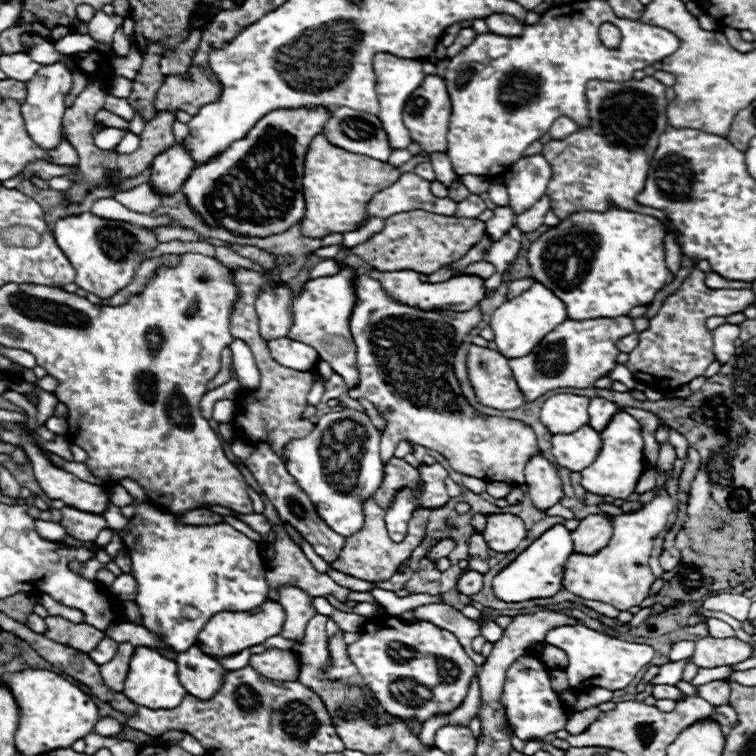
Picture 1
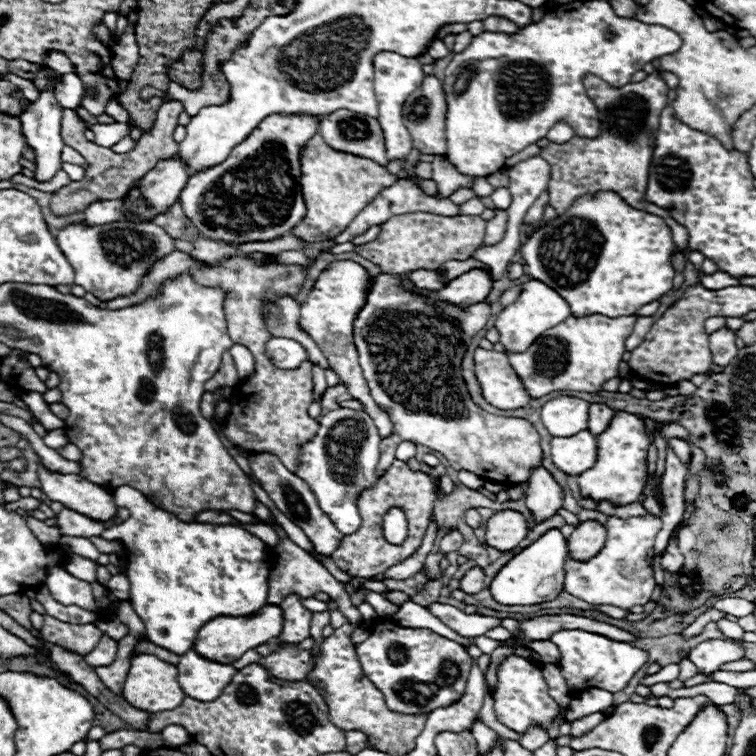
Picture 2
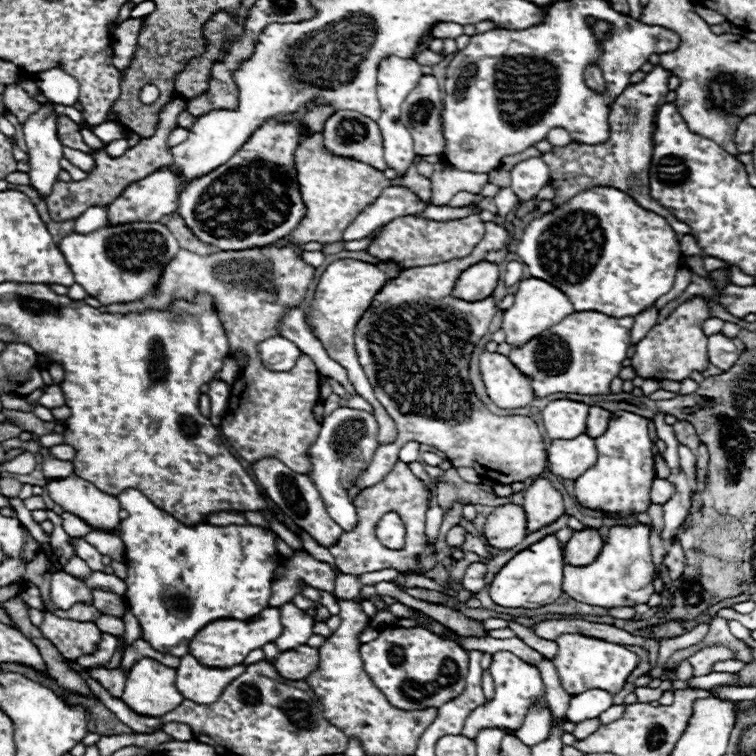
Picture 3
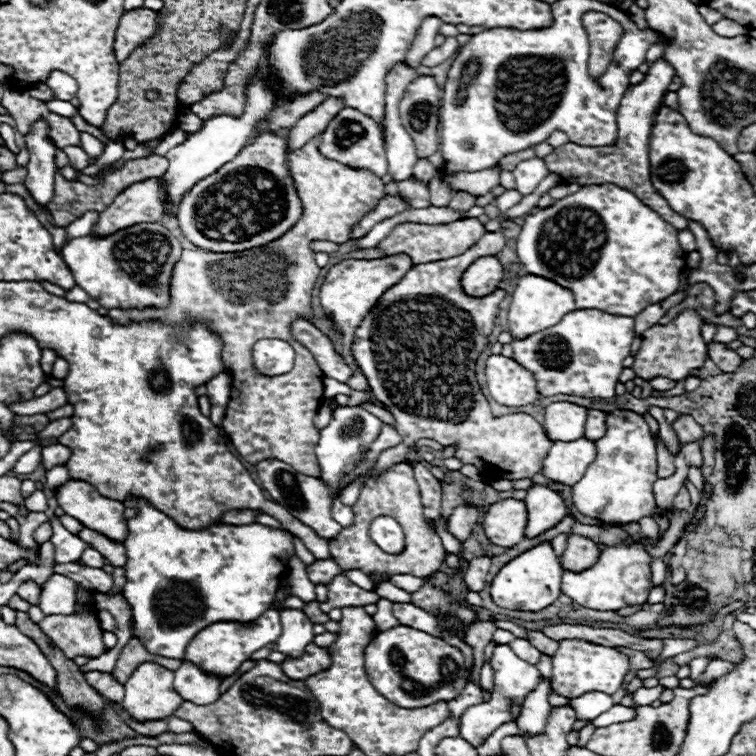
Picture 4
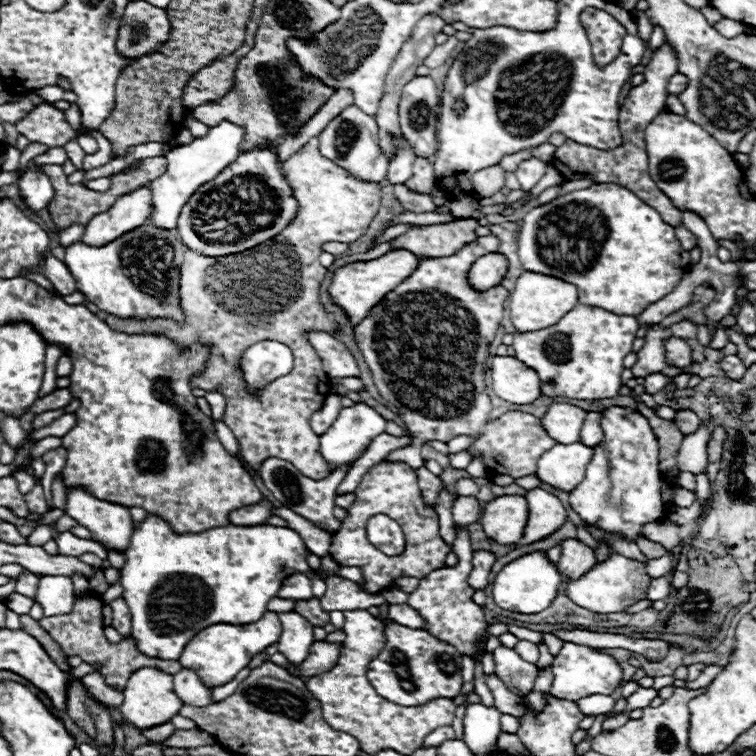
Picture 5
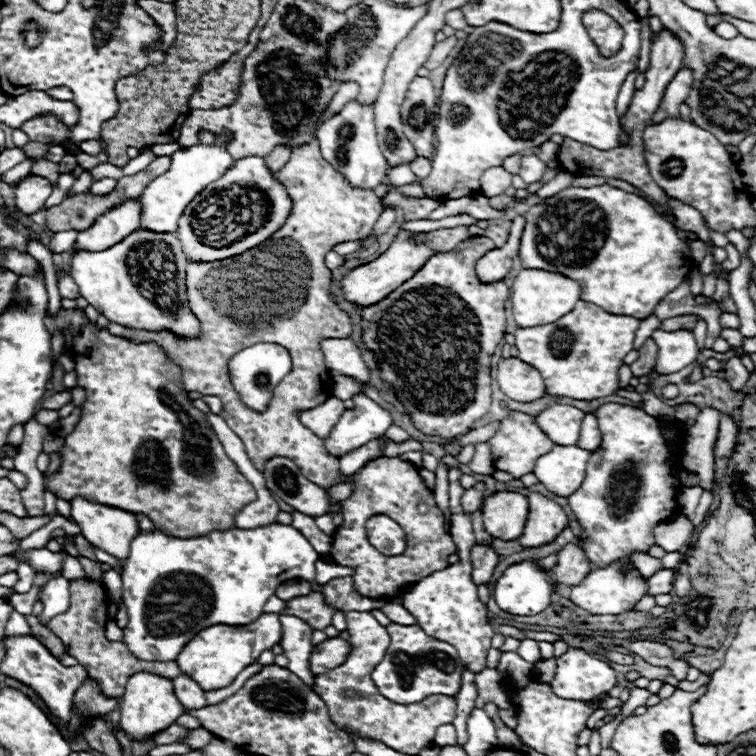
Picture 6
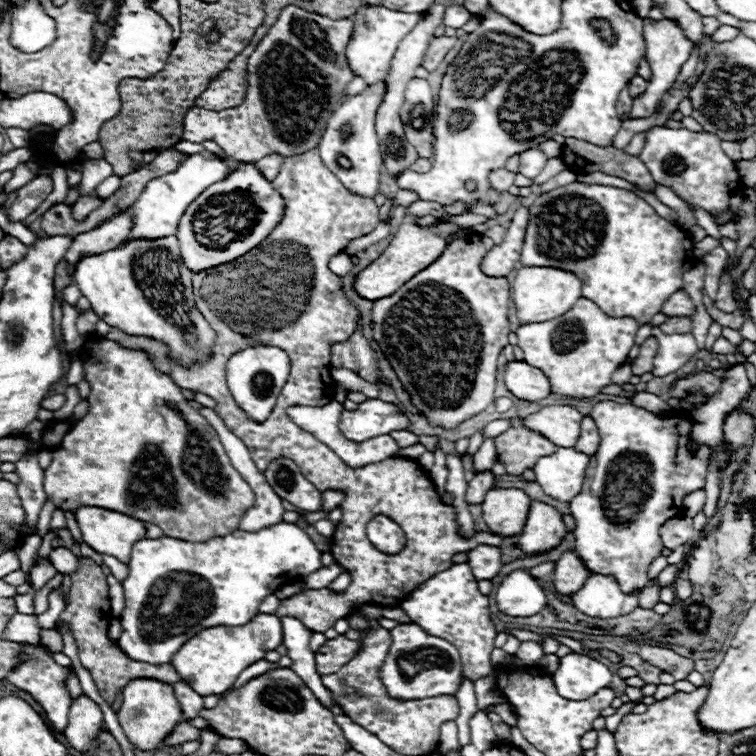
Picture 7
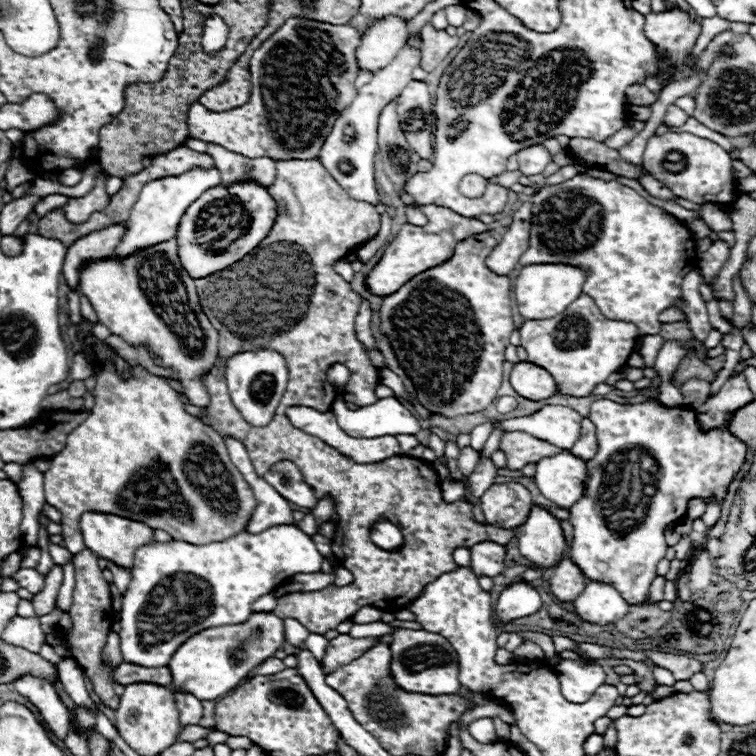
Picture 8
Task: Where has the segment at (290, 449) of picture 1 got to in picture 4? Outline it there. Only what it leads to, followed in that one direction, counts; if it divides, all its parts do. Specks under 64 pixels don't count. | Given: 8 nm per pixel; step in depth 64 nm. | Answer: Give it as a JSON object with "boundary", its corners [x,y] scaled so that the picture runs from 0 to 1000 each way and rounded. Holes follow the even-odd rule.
{"boundary":[[[450,537],[442,542],[439,558],[423,571],[423,582],[418,590],[418,603],[426,622],[426,635],[450,648],[450,638],[455,627],[460,627],[487,598],[487,590],[497,582],[505,569],[505,556],[489,548],[476,537]],[[447,656],[442,659],[442,664],[439,664],[439,683],[444,685],[444,690],[450,690],[450,696],[455,698],[455,696],[463,696],[466,693],[466,672],[463,669],[455,669],[450,661],[447,661]]]}

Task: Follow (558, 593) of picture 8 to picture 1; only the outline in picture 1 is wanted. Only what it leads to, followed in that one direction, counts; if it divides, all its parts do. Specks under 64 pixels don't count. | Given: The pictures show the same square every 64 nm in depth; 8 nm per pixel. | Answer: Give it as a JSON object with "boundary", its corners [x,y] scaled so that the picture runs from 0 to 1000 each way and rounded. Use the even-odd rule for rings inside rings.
{"boundary":[[[775,683],[757,704],[757,720],[762,733],[788,733],[802,722],[810,709],[810,693],[804,683]]]}

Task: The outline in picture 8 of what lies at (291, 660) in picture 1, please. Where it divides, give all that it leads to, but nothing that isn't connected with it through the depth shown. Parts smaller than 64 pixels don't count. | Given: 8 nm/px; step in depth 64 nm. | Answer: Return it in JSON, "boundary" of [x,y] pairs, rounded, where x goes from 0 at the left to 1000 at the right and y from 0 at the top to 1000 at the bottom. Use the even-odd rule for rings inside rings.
{"boundary":[[[450,839],[447,844],[437,847],[431,854],[431,868],[423,876],[429,881],[429,889],[437,892],[439,886],[447,886],[450,881],[466,876],[468,870],[476,870],[487,857],[497,854],[503,844],[466,844],[460,839]]]}

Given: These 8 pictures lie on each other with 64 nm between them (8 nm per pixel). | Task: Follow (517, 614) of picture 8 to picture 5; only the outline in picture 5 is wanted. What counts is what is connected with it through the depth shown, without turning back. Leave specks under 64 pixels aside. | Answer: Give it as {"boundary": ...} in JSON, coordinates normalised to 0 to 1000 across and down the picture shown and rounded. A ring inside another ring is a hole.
{"boundary":[[[706,730],[698,735],[690,735],[675,746],[669,746],[656,767],[651,770],[651,791],[653,796],[675,810],[685,812],[712,812],[722,807],[722,802],[730,799],[730,794],[738,788],[738,775],[743,765],[735,757],[735,749],[722,741],[722,733]]]}

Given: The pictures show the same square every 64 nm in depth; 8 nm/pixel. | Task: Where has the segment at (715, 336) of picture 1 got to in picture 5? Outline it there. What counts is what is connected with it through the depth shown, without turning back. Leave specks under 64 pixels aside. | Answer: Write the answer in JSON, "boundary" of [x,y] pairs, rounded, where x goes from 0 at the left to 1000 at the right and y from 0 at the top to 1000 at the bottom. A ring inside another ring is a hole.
{"boundary":[[[960,471],[955,479],[952,479],[952,487],[960,492],[963,500],[968,503],[979,503],[984,495],[987,495],[987,484],[981,481],[981,476],[976,471]]]}

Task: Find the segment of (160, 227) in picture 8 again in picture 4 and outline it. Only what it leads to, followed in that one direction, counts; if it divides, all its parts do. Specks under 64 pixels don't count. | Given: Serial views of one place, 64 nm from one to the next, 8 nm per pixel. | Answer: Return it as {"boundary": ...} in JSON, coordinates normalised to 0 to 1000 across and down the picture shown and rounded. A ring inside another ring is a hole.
{"boundary":[[[333,108],[325,119],[325,148],[320,156],[307,156],[307,153],[286,153],[278,156],[275,161],[270,161],[267,172],[259,177],[251,177],[246,188],[241,188],[238,193],[228,196],[220,209],[225,214],[222,228],[214,233],[214,238],[220,241],[217,251],[220,251],[220,280],[225,286],[233,286],[235,272],[243,262],[246,254],[254,251],[254,246],[259,246],[259,241],[275,235],[278,230],[283,230],[286,225],[291,225],[291,220],[296,220],[299,214],[304,214],[307,209],[312,209],[312,204],[331,188],[331,183],[336,180],[333,169],[336,161],[347,159],[349,151],[354,151],[354,146],[360,143],[360,124],[344,114],[341,108]]]}

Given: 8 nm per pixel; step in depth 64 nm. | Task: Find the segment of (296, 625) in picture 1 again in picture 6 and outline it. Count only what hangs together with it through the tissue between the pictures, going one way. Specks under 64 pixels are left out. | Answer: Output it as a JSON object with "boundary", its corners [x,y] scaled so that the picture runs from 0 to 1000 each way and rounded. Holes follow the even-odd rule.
{"boundary":[[[370,815],[373,823],[373,847],[370,854],[376,857],[376,868],[384,873],[381,886],[386,886],[405,907],[415,907],[415,892],[410,886],[410,868],[413,868],[413,831],[392,817],[392,815]]]}

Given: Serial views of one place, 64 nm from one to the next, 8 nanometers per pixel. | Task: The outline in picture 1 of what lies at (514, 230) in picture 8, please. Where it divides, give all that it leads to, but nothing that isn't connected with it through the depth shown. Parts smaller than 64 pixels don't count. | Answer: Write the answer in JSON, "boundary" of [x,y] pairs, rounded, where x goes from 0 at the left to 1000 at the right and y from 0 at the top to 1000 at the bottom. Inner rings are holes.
{"boundary":[[[534,357],[534,360],[489,360],[492,368],[503,368],[505,378],[513,384],[513,389],[519,389],[519,394],[524,394],[526,399],[540,399],[540,405],[556,405],[556,410],[603,410],[603,413],[614,413],[622,410],[624,405],[632,405],[640,392],[643,392],[643,378],[640,370],[635,365],[627,362],[614,362],[614,365],[603,365],[593,373],[585,376],[558,376],[553,370],[553,362],[545,357]]]}

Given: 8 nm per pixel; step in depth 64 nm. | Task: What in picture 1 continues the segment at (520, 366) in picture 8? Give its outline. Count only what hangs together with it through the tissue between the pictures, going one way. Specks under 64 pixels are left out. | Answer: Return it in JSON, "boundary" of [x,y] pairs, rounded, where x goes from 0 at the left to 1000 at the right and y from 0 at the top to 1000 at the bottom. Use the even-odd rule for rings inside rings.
{"boundary":[[[622,455],[619,497],[640,537],[656,542],[683,542],[696,534],[696,526],[672,484],[672,474],[656,463]]]}

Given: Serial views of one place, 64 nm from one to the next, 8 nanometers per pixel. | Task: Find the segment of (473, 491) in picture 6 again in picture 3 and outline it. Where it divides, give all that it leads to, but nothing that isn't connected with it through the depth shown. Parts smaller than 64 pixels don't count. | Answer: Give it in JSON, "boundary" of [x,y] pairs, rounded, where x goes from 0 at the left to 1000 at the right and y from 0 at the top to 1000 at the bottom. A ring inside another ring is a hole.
{"boundary":[[[608,693],[598,696],[598,698],[593,701],[593,706],[590,706],[590,720],[593,720],[593,722],[611,722],[614,714],[616,714],[616,698],[608,696]]]}

